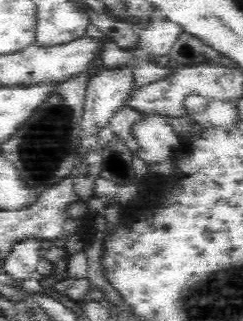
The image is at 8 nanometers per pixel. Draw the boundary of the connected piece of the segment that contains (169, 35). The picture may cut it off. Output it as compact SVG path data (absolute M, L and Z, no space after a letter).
M153 19L145 25L145 31L140 35L141 53L137 57L146 58L145 55L168 55L173 44L179 39L179 36L185 32L184 27L169 19Z

